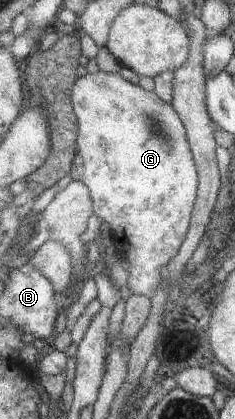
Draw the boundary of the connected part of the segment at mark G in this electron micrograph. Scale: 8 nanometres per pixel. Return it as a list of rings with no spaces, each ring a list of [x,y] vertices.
[[[97,71],[93,74],[87,74],[82,78],[77,79],[72,89],[72,98],[74,112],[76,113],[78,126],[77,154],[82,158],[82,169],[80,170],[80,180],[91,190],[93,200],[93,212],[99,216],[102,221],[109,224],[109,228],[113,231],[112,238],[116,238],[120,242],[116,246],[122,258],[128,262],[128,278],[126,286],[131,295],[146,296],[150,300],[150,296],[156,292],[156,289],[161,284],[160,268],[173,260],[174,254],[177,253],[181,242],[189,227],[190,215],[194,208],[194,201],[197,189],[197,172],[195,164],[188,146],[188,141],[185,137],[185,130],[178,118],[177,111],[173,106],[162,102],[154,91],[146,91],[139,85],[128,82],[122,75],[117,72],[114,74],[106,74],[106,72]]]

